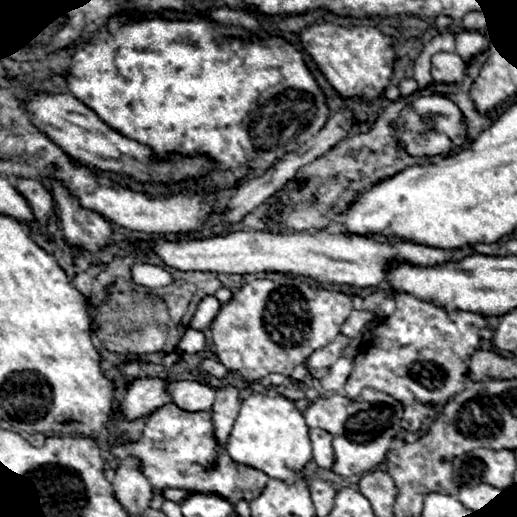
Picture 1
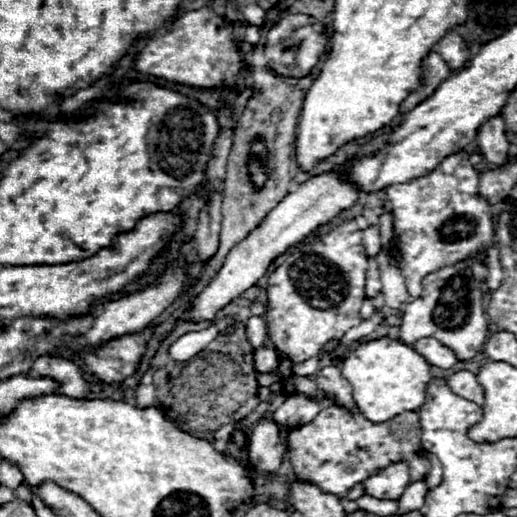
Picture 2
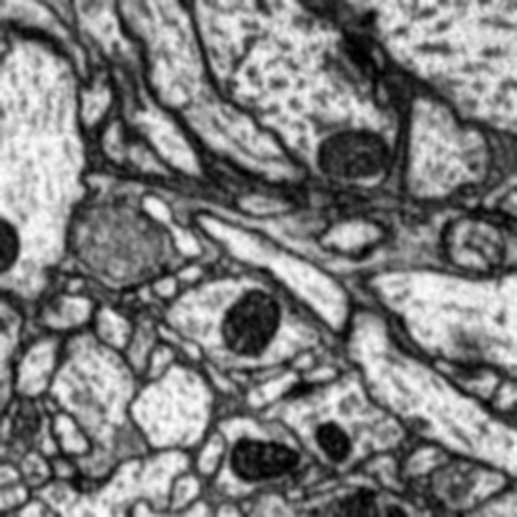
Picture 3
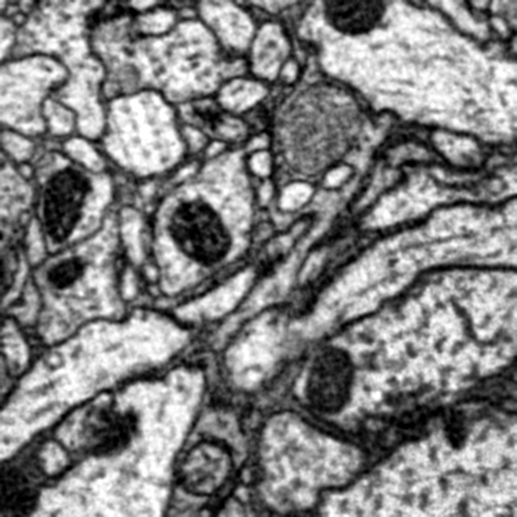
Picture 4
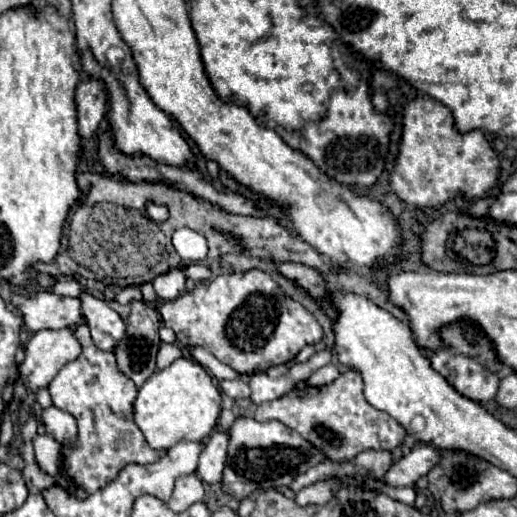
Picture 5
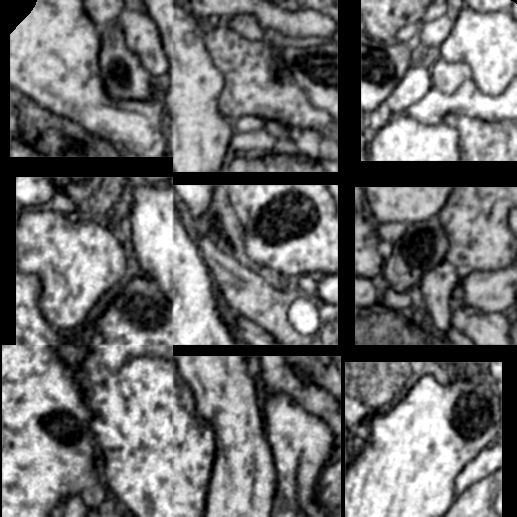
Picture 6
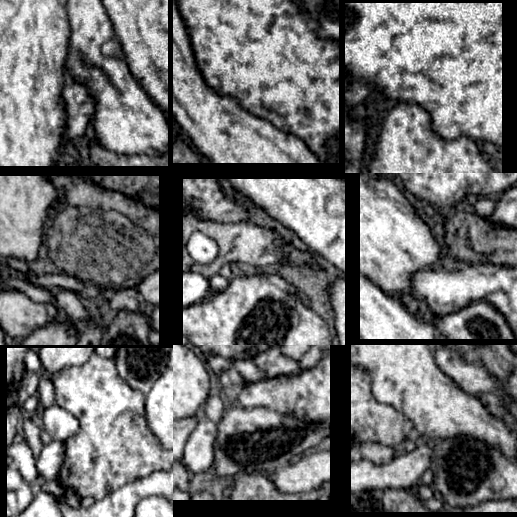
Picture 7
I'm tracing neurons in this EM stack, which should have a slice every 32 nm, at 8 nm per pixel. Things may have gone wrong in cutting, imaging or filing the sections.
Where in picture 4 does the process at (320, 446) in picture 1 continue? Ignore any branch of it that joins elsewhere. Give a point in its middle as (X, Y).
(82, 151)

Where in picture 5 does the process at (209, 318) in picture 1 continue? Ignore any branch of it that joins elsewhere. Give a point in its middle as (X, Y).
(197, 273)

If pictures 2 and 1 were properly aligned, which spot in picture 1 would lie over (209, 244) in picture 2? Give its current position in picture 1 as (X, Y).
(232, 214)

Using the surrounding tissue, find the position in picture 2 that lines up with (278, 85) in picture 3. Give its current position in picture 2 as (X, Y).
(95, 199)

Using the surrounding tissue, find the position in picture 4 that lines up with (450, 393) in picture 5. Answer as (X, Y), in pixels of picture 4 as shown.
(72, 400)

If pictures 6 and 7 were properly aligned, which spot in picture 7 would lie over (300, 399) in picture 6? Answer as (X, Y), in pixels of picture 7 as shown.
(152, 159)

